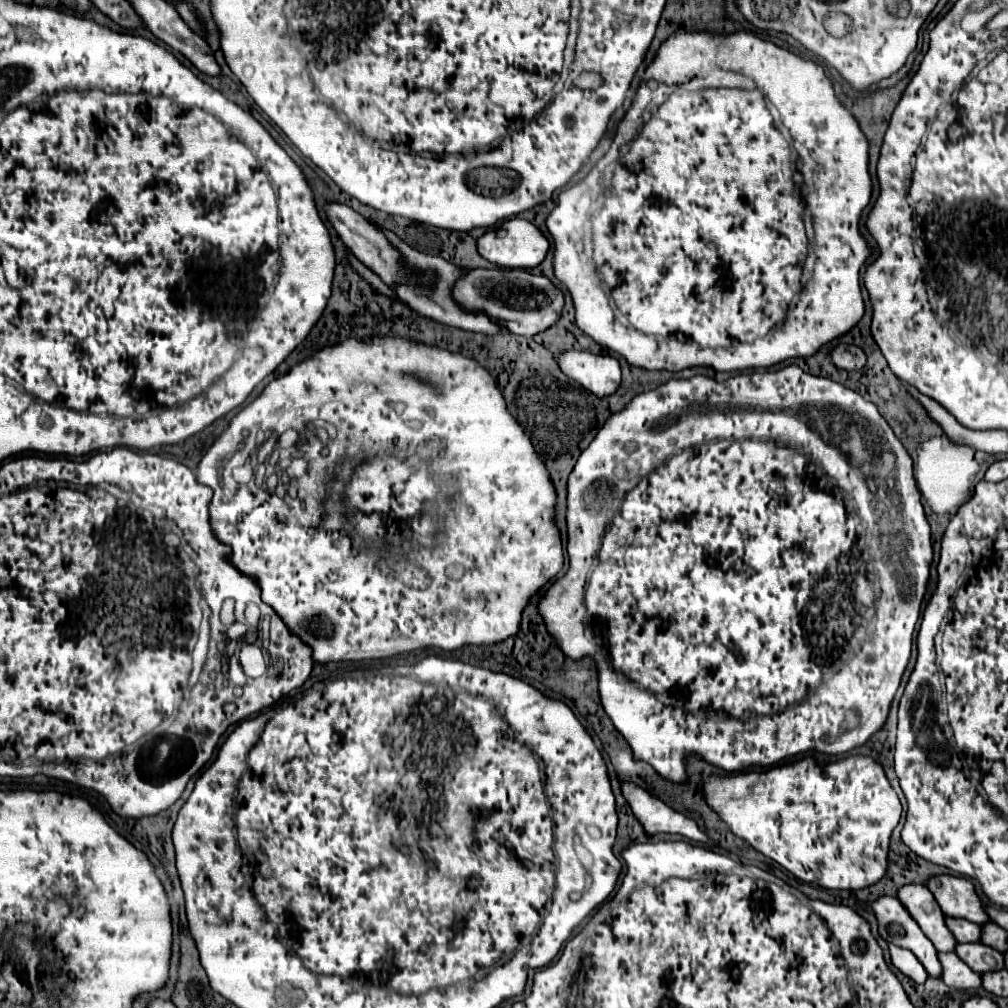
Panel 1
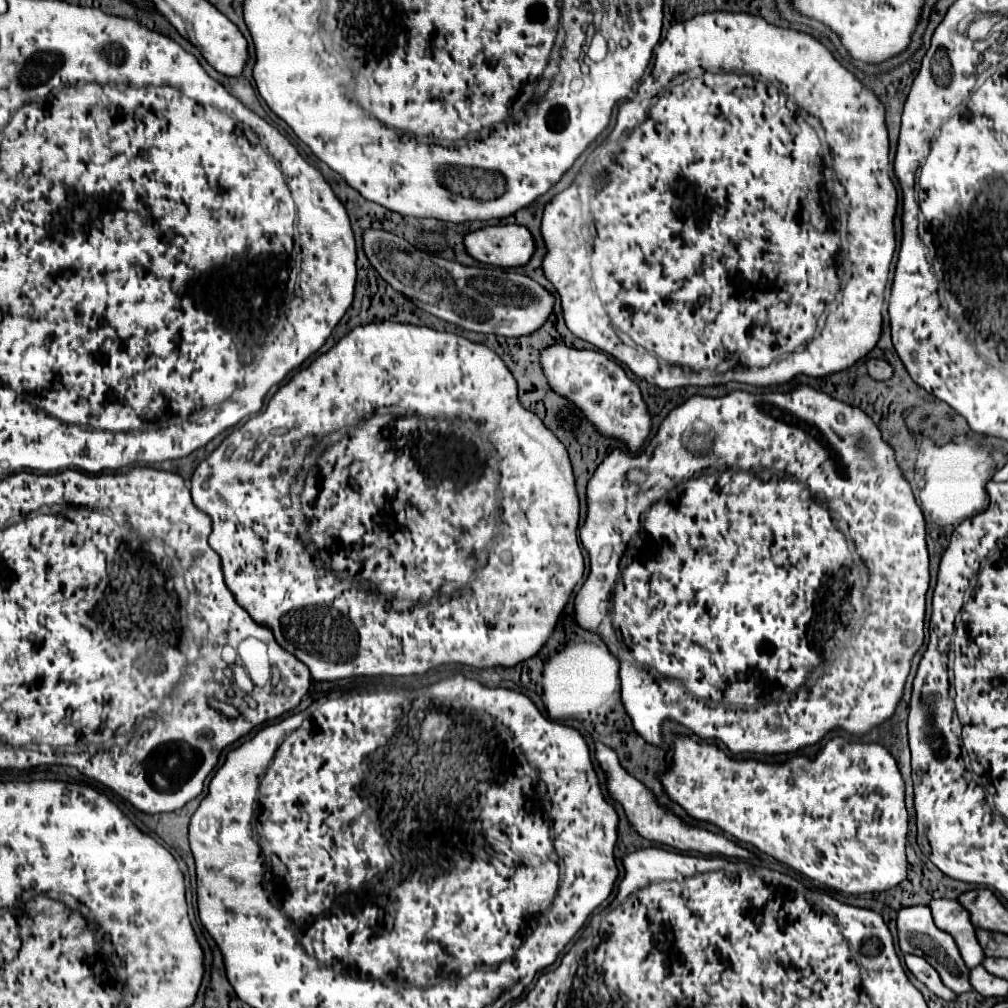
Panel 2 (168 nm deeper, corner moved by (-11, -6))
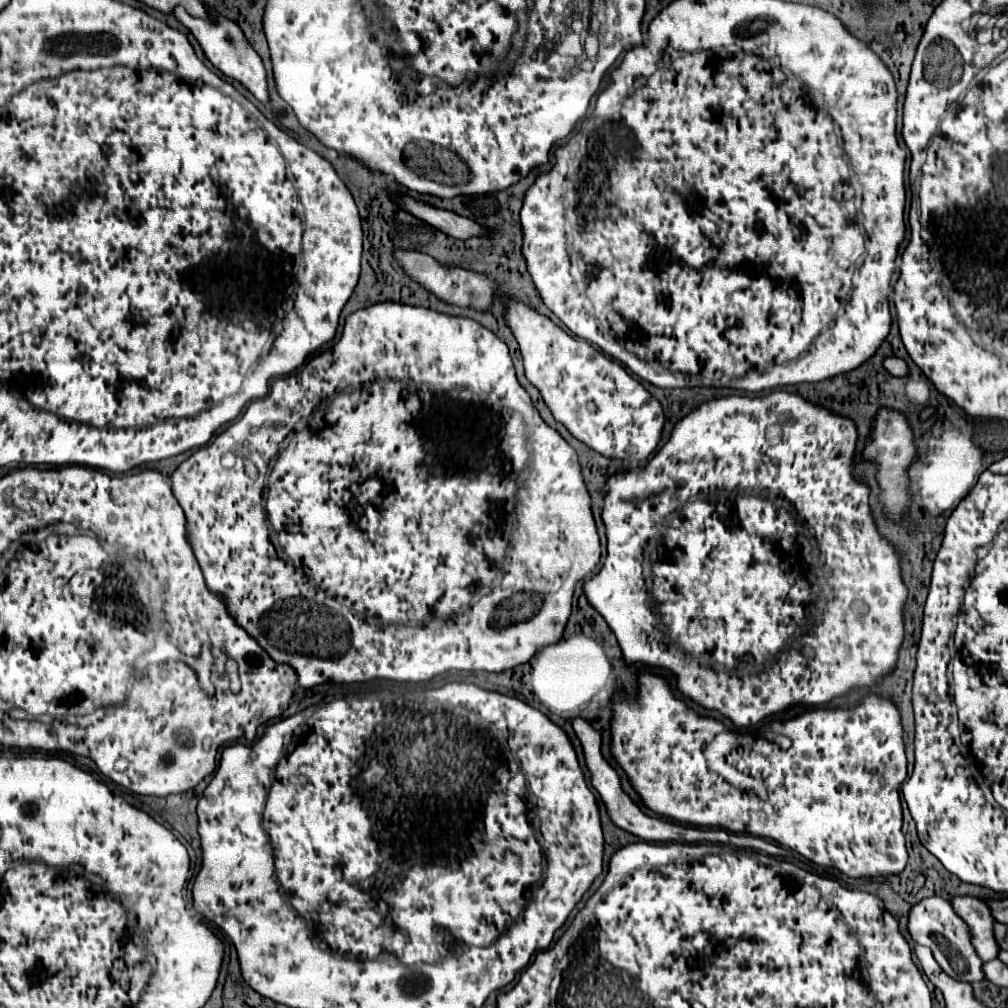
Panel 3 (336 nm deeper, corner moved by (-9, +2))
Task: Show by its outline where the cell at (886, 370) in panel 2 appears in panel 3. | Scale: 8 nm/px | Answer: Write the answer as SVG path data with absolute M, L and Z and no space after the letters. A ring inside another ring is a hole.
M895 356L885 358L883 360L883 368L887 368L887 372L891 376L905 376L907 374L907 364L901 358L895 358Z

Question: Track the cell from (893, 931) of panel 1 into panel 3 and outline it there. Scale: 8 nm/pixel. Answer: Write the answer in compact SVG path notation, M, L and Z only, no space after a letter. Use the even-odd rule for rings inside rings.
M931 896L931 898L925 898L925 900L917 902L915 906L911 906L907 930L917 944L929 946L933 950L935 960L941 964L943 972L949 974L951 978L955 978L959 982L969 982L969 984L983 980L983 972L981 972L983 962L979 960L979 956L975 954L975 950L971 946L965 922L953 912L949 900Z

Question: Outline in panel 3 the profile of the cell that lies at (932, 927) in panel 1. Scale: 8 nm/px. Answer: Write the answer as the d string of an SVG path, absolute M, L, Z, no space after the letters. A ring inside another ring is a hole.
M955 896L955 898L951 898L951 906L957 912L957 916L961 916L963 922L967 924L967 928L971 932L971 944L973 944L975 952L979 954L979 958L983 962L997 958L999 946L995 944L995 938L991 936L993 916L991 916L987 904L979 898Z

